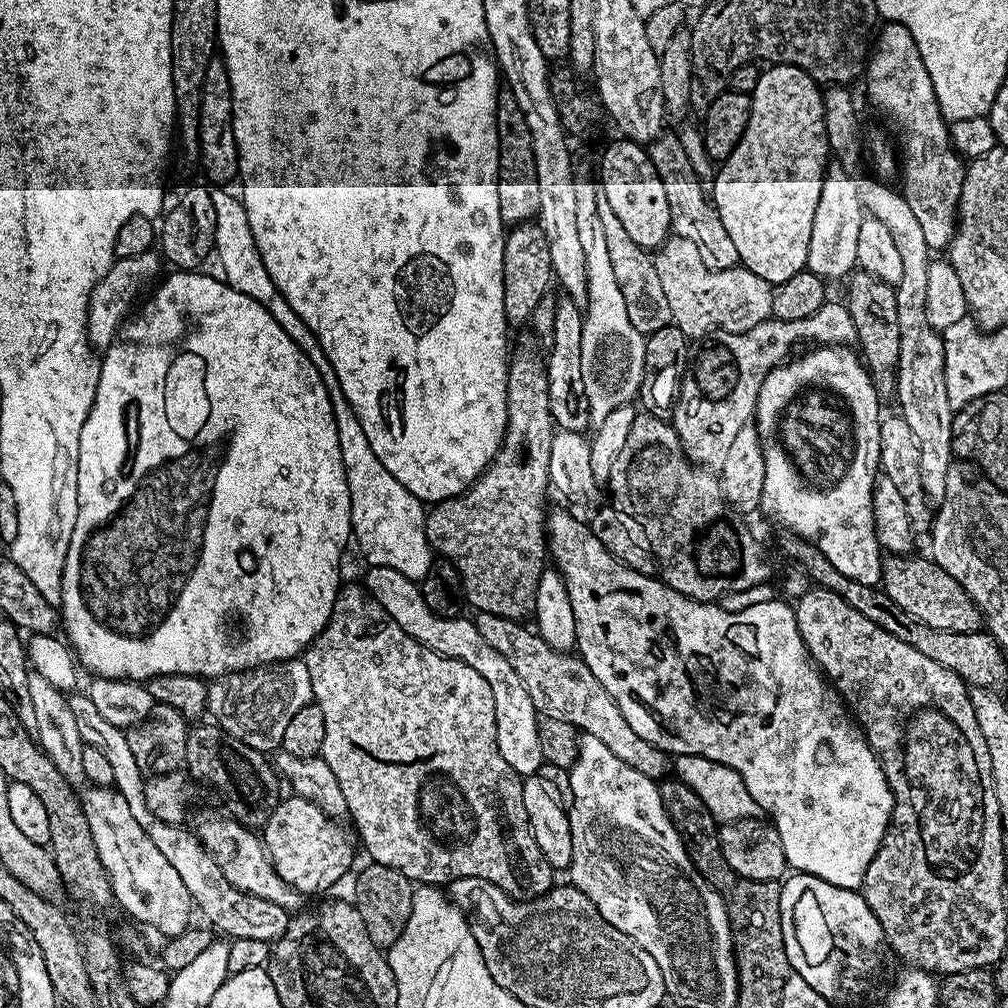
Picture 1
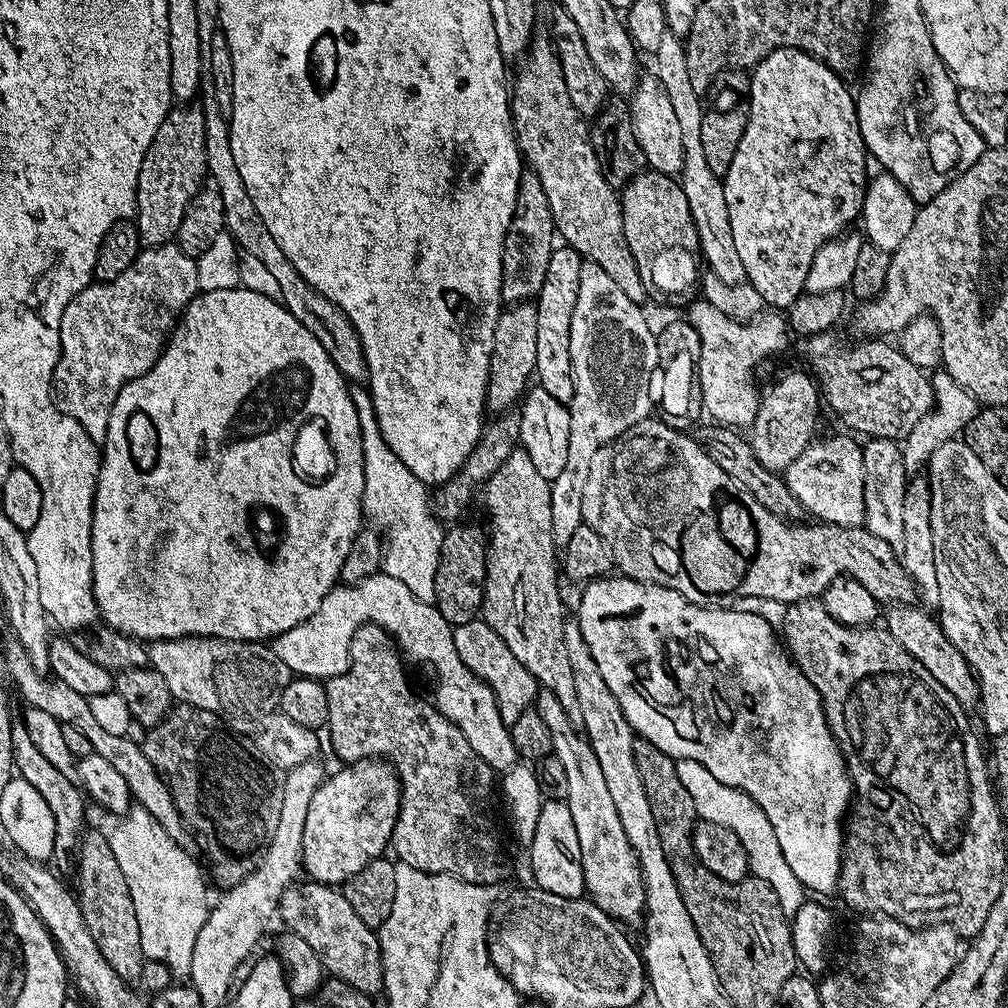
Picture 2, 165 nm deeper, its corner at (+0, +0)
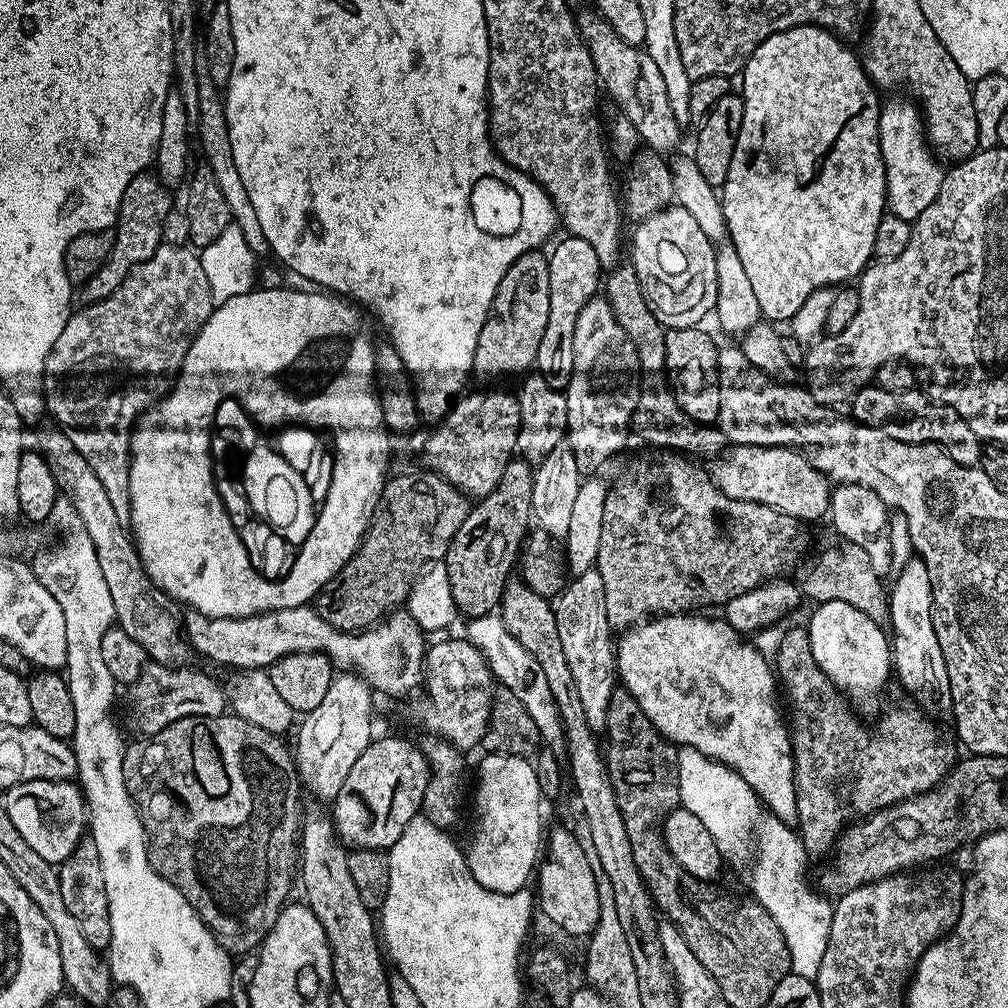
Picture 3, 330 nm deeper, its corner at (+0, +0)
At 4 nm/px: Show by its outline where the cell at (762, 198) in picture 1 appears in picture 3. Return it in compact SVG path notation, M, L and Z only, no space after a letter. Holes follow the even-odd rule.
M817 24L798 26L782 30L754 50L754 54L744 63L744 113L740 129L736 135L734 158L730 158L730 174L722 189L720 205L726 218L728 240L732 248L742 258L742 266L750 277L750 287L758 297L761 317L768 322L776 320L791 321L794 314L802 307L802 302L814 294L814 290L825 286L840 286L852 282L868 267L873 259L874 234L878 231L878 222L886 215L887 202L886 166L883 165L882 150L879 149L878 124L882 100L876 97L878 89L864 72L864 66L855 51L847 48L841 37L827 32Z

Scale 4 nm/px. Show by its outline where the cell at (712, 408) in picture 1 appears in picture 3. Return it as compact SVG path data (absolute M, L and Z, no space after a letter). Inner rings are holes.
M865 386L850 401L851 419L857 424L881 428L890 438L911 444L938 444L954 462L976 466L982 460L982 442L957 412L933 402L923 391L895 392L879 386ZM921 392L921 393L920 393ZM948 424L948 428L946 427Z

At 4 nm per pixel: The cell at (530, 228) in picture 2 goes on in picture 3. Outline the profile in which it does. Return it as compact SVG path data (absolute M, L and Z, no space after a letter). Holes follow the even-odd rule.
M543 251L522 254L506 270L502 282L498 282L498 290L494 294L492 309L488 312L486 322L482 326L482 334L478 334L478 350L474 350L472 372L480 376L516 376L527 373L535 365L538 345L542 342L542 334L546 330L546 318L550 318L550 270L548 256Z

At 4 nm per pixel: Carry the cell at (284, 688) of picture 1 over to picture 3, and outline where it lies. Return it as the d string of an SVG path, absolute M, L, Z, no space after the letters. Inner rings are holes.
M59 430L42 433L38 448L56 475L57 485L67 491L67 499L71 500L76 513L82 518L84 529L94 542L102 574L106 577L106 586L110 586L110 598L114 598L118 627L126 630L134 642L141 644L153 661L169 666L187 661L184 659L190 653L190 644L182 635L182 614L176 610L177 605L172 597L167 596L146 574L125 521L118 518L106 489L102 487L102 482L98 482L94 470L90 470L86 458L78 454L70 438L66 438Z

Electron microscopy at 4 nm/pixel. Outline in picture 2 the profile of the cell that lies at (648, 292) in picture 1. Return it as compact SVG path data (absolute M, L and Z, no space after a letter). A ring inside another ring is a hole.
M537 35L528 45L522 63L524 65L516 72L516 81L510 84L516 145L530 171L538 174L542 190L546 190L546 202L550 202L557 233L561 237L564 235L563 243L567 247L602 266L626 298L643 305L646 285L642 274L638 274L634 254L630 254L630 246L624 237L617 189L610 187L602 174L591 145L589 121L580 116L578 110L574 110L574 102L570 102L562 62L552 40L547 35Z

